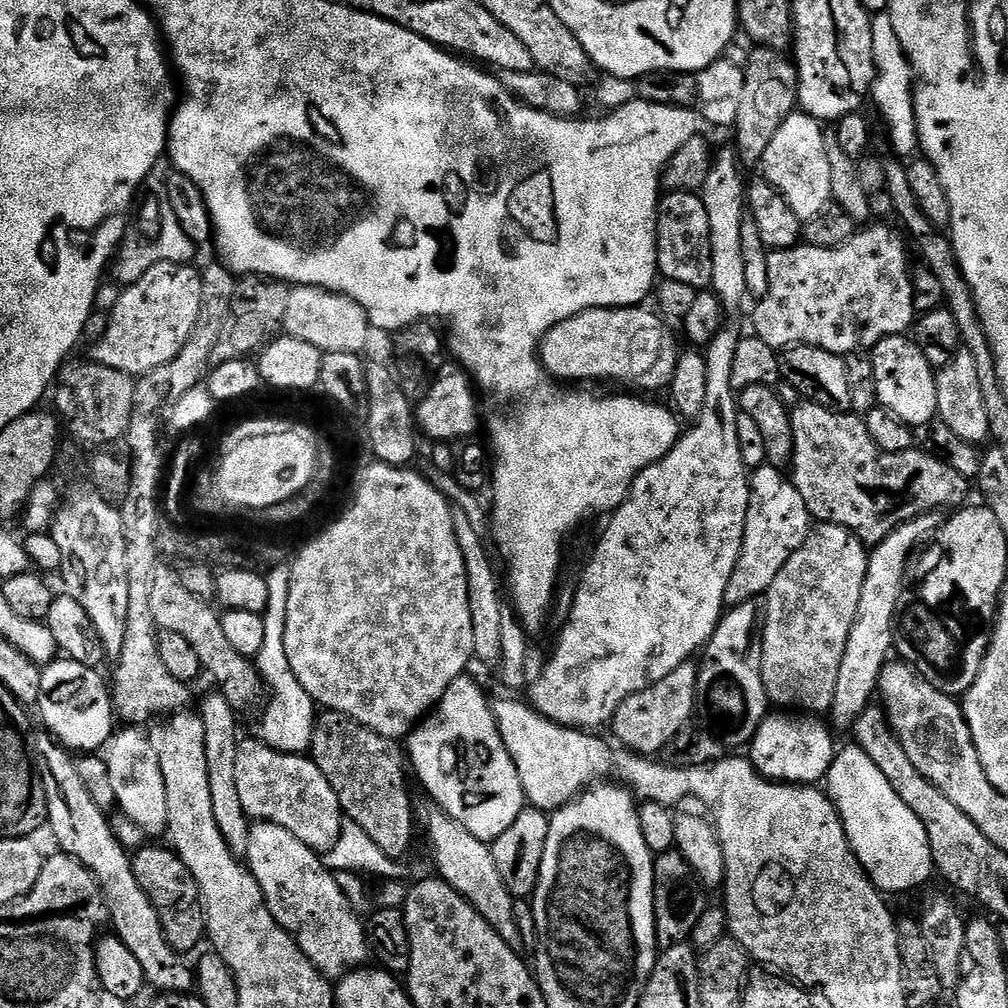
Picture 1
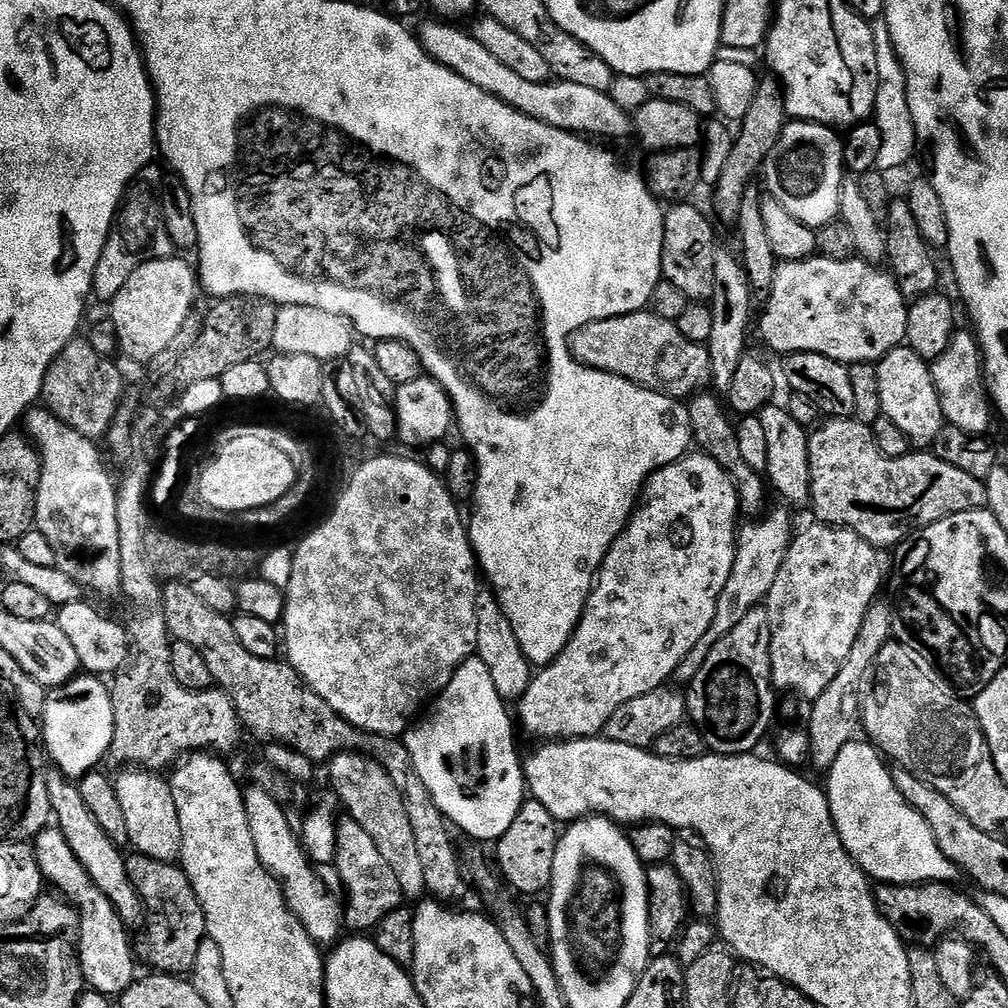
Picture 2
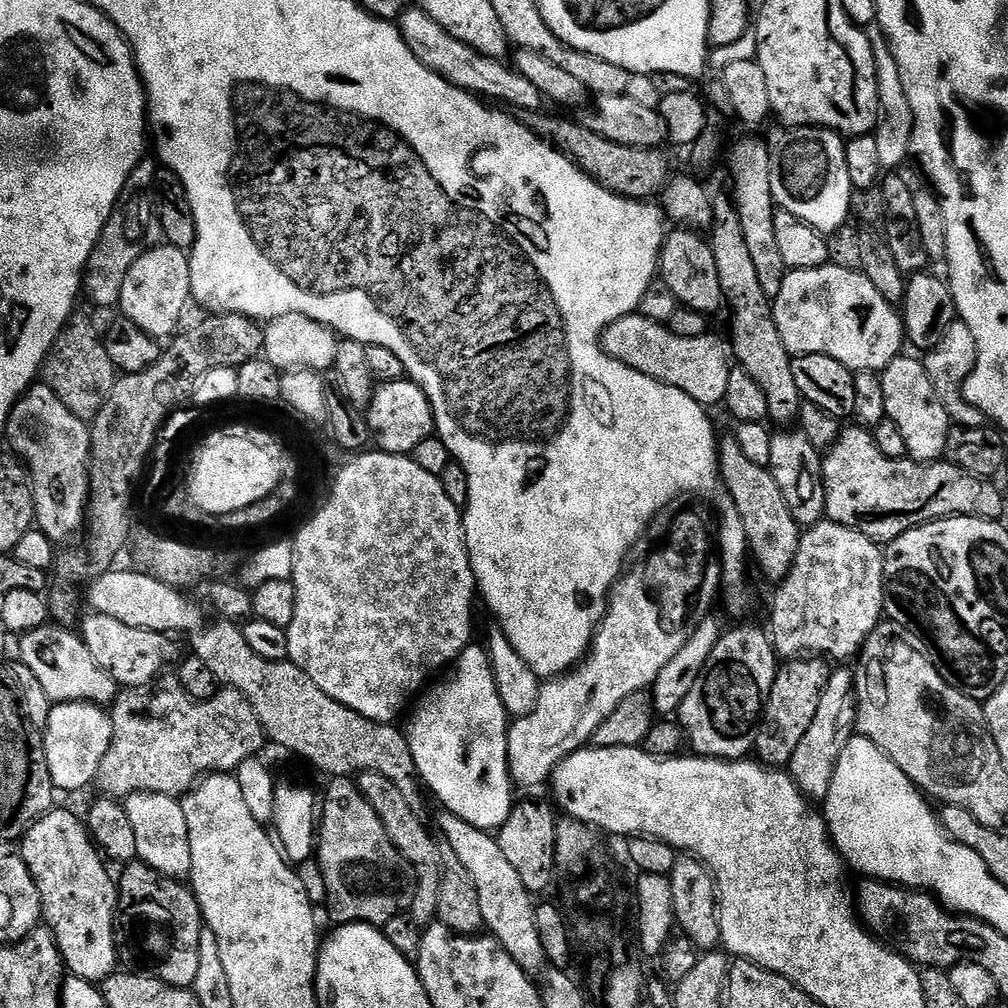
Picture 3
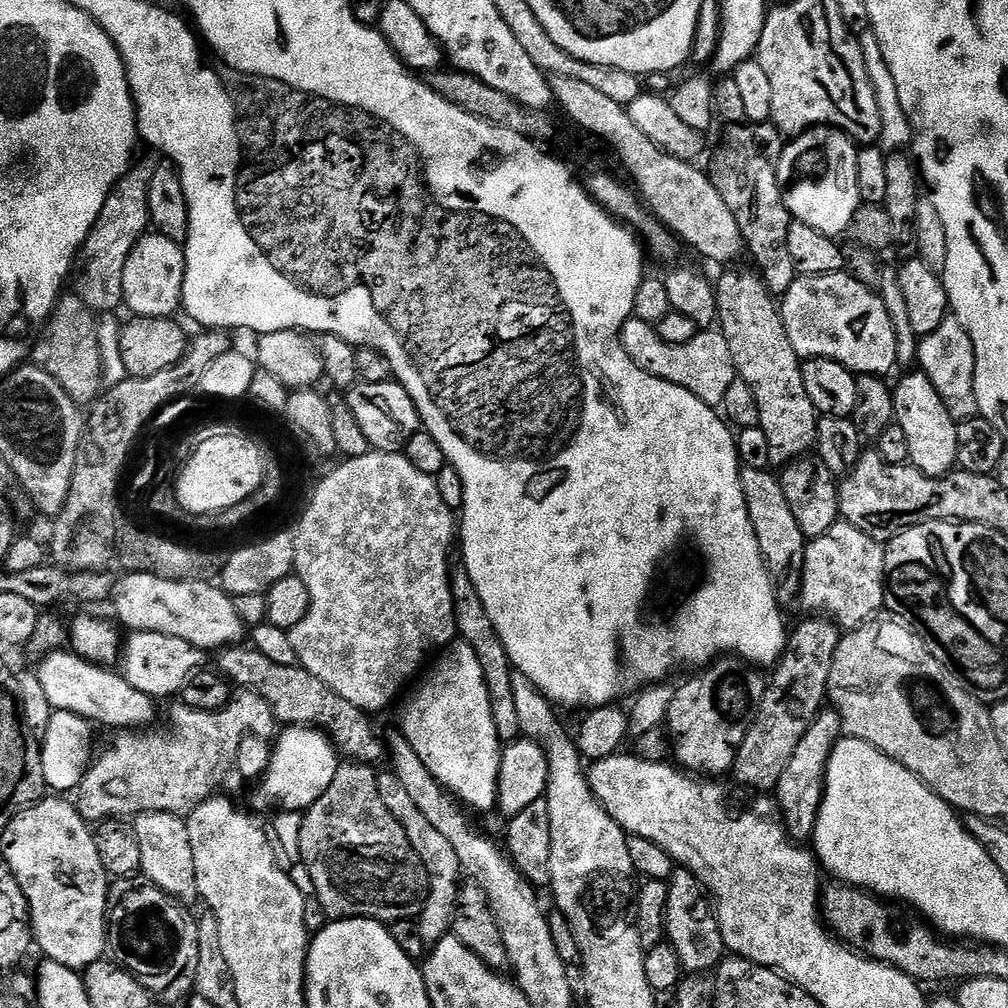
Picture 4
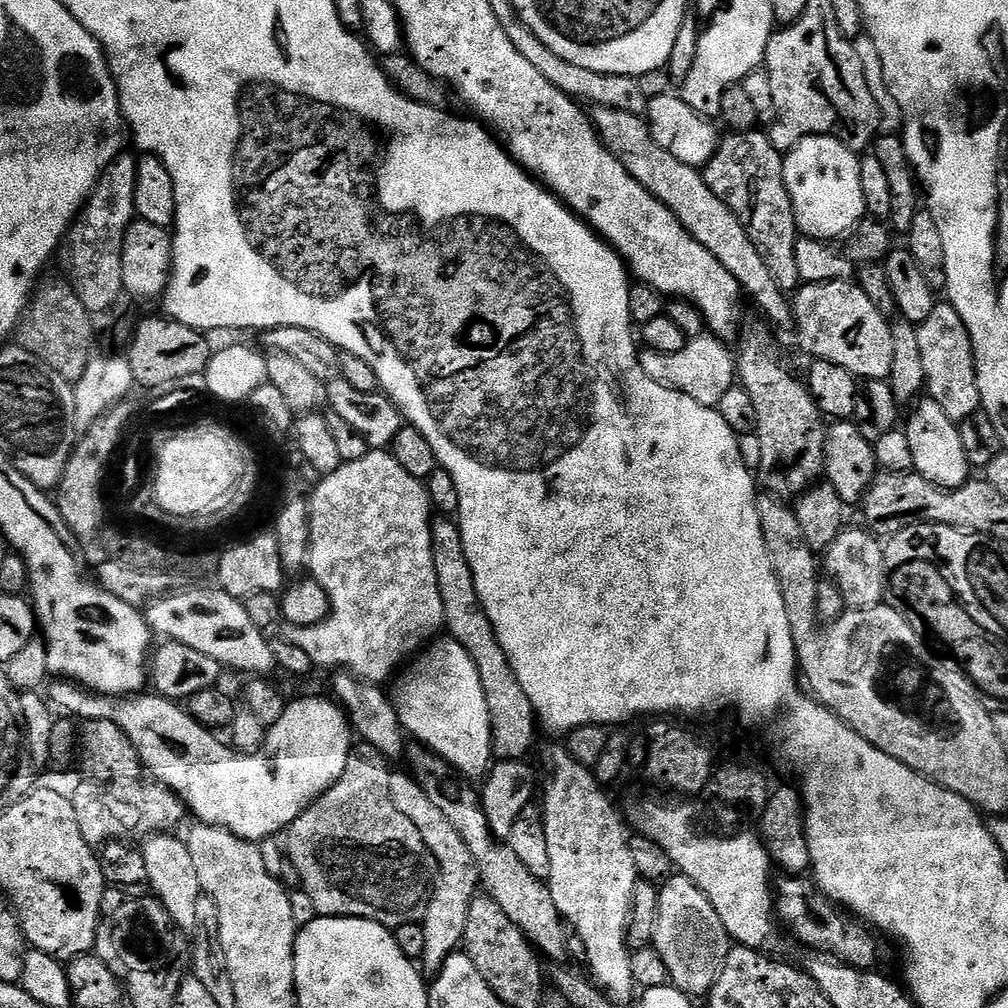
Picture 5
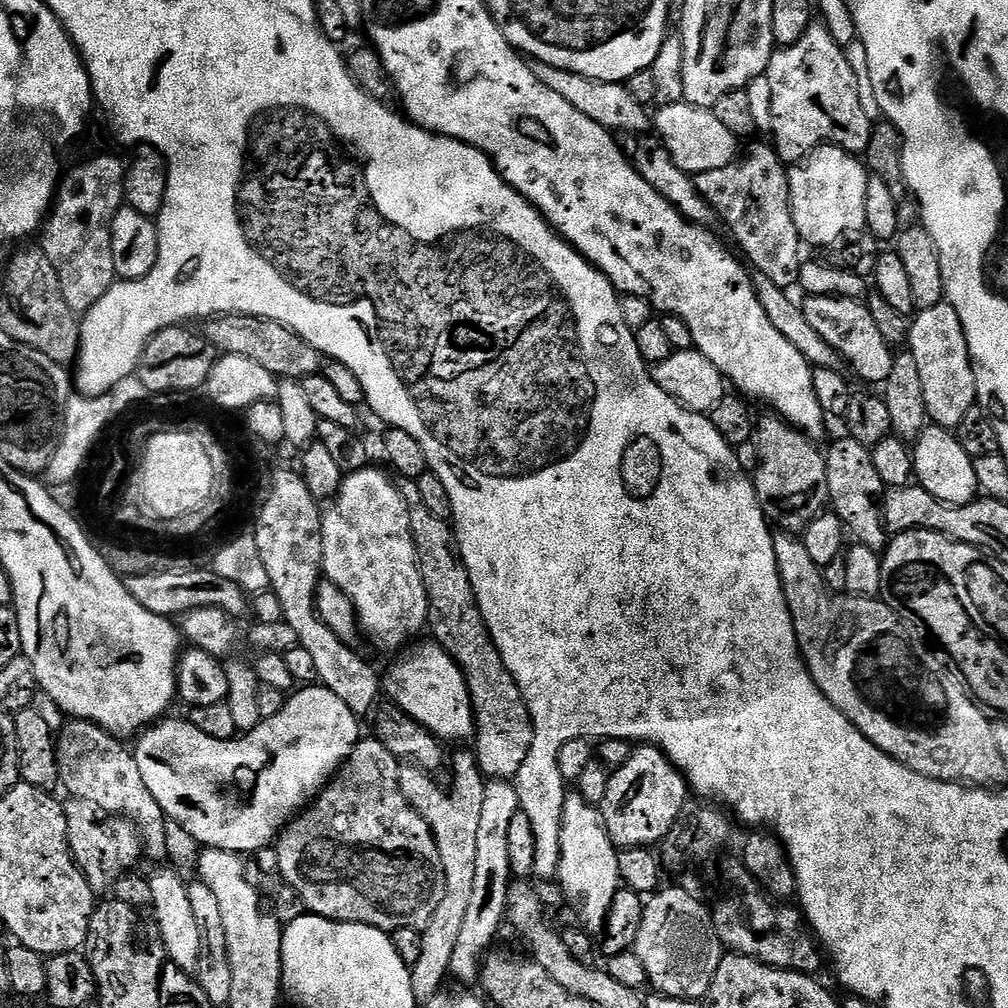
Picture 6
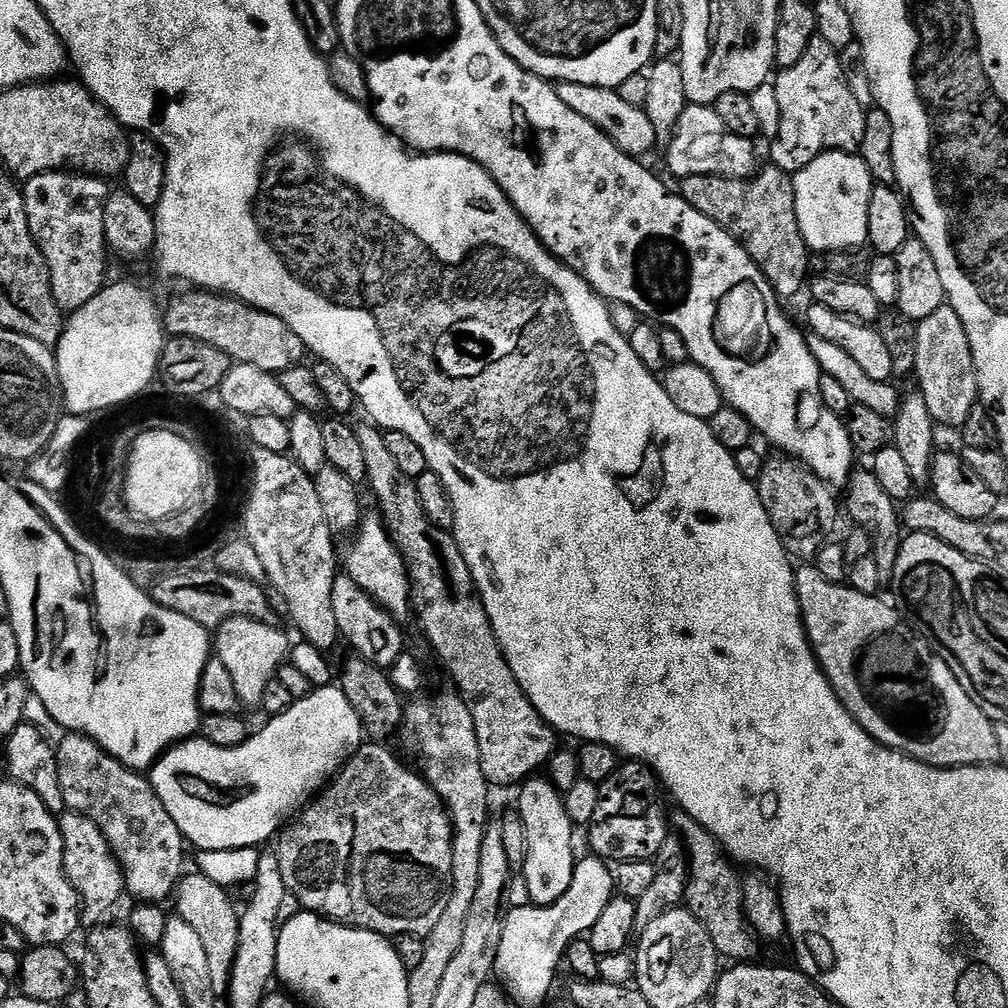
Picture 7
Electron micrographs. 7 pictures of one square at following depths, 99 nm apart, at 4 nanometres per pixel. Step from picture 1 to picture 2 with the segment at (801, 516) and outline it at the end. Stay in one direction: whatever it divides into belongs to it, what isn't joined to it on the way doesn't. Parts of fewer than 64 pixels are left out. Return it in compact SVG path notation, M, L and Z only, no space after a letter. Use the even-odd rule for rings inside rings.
M770 512L753 519L745 528L743 525L737 531L734 566L730 570L730 578L726 578L726 586L722 586L722 594L716 603L714 622L710 622L710 630L702 634L702 642L698 642L698 646L694 646L694 650L690 650L690 654L686 654L686 658L678 666L674 677L677 685L691 684L698 670L702 670L702 662L706 662L712 647L722 638L726 638L726 634L730 634L730 630L734 630L734 626L738 626L738 622L742 622L742 618L746 618L752 608L767 601L770 586L774 586L774 578L778 578L778 570L782 570L782 562L794 539L791 518L784 512Z

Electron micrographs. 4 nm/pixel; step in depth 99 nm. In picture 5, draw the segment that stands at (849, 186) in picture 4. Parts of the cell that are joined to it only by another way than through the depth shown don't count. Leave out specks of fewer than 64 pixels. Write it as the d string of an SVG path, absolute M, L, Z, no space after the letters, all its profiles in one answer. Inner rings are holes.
M807 136L802 143L784 156L784 181L796 215L797 229L805 237L835 241L865 219L862 194L861 157L851 152L835 136Z

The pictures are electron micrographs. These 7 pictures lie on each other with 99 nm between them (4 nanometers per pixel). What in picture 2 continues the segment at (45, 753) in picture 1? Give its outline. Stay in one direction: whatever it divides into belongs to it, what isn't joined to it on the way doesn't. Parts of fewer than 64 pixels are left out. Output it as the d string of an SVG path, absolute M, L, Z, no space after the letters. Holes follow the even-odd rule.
M59 770L49 771L46 778L46 790L50 790L50 806L54 817L55 827L70 842L70 850L74 854L88 874L90 874L98 890L106 894L118 914L122 918L124 927L129 930L143 929L146 924L144 904L136 892L136 887L130 882L128 873L128 861L121 845L116 844L110 838L106 838L106 830L94 822L94 814L90 814L90 806L82 798L79 787L69 777Z

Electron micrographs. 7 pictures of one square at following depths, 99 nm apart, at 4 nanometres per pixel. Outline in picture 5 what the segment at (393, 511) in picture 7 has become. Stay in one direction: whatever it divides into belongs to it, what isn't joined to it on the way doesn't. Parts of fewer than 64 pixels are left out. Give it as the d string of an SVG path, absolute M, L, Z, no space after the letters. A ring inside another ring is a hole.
M433 519L432 553L447 631L452 631L449 632L451 639L457 640L468 651L470 658L474 658L474 666L478 666L480 671L482 690L486 694L486 706L490 710L492 723L492 755L497 761L524 760L536 734L536 713L532 710L530 698L526 698L522 686L518 686L518 678L514 678L514 670L509 666L492 624L478 602L474 578L470 574L470 562L466 562L460 530L453 521L451 524L448 520Z

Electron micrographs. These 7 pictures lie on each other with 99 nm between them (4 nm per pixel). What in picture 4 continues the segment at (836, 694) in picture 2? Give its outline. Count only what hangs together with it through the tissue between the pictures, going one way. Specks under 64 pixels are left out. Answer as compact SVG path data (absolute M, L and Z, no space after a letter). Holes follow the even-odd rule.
M825 707L817 714L810 730L806 730L802 742L798 742L798 747L794 749L794 754L790 757L790 763L786 765L782 778L778 778L774 799L780 809L784 828L797 842L808 842L813 839L820 807L824 801L824 783L828 773L830 754L840 739L842 739L840 716L835 708Z

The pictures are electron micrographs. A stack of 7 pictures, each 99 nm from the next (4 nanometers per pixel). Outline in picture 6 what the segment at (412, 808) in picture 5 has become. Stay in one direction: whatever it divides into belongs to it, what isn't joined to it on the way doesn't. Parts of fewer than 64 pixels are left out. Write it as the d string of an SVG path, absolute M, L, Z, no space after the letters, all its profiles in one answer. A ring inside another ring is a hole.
M471 751L460 752L451 757L452 789L443 792L435 784L429 773L421 768L404 766L400 769L400 792L406 802L432 828L432 837L438 846L438 858L444 871L444 897L438 902L438 908L430 918L430 922L420 932L422 938L422 954L418 954L418 962L410 967L414 998L423 1002L434 998L445 987L444 979L450 976L450 958L454 958L454 945L458 943L458 934L462 931L462 921L466 918L466 910L474 891L474 861L478 851L478 821L482 815L482 794L486 777L476 763Z

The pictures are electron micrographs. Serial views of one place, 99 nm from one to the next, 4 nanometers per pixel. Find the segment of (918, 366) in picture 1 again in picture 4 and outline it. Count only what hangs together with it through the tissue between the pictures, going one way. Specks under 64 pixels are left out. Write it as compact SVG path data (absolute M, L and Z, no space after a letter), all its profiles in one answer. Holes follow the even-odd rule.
M908 370L903 373L897 384L892 388L894 398L894 410L896 411L895 424L902 426L906 434L906 442L910 446L910 463L913 468L917 468L922 474L927 476L947 476L949 472L957 467L958 458L958 421L952 417L950 410L946 410L946 402L938 398L938 390L934 390L934 382L925 372L919 370Z

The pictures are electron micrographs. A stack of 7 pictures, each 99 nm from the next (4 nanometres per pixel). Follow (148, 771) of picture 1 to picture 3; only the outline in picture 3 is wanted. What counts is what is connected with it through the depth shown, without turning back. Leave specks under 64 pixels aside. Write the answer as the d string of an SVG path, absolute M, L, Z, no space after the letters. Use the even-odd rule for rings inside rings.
M136 792L123 801L126 814L130 817L130 826L134 826L134 838L138 842L139 863L148 864L158 874L169 876L171 880L183 881L191 877L192 855L190 854L190 830L186 830L186 814L184 805L177 797L153 792Z

